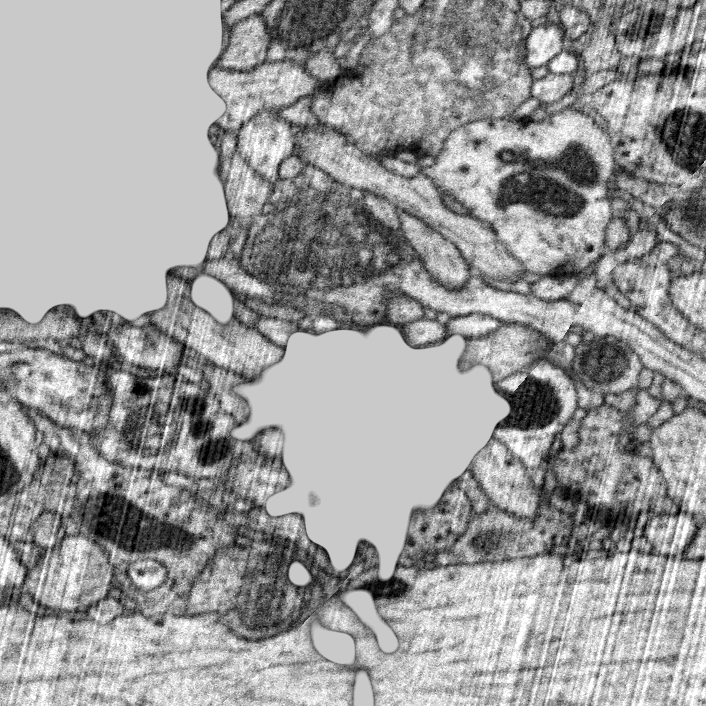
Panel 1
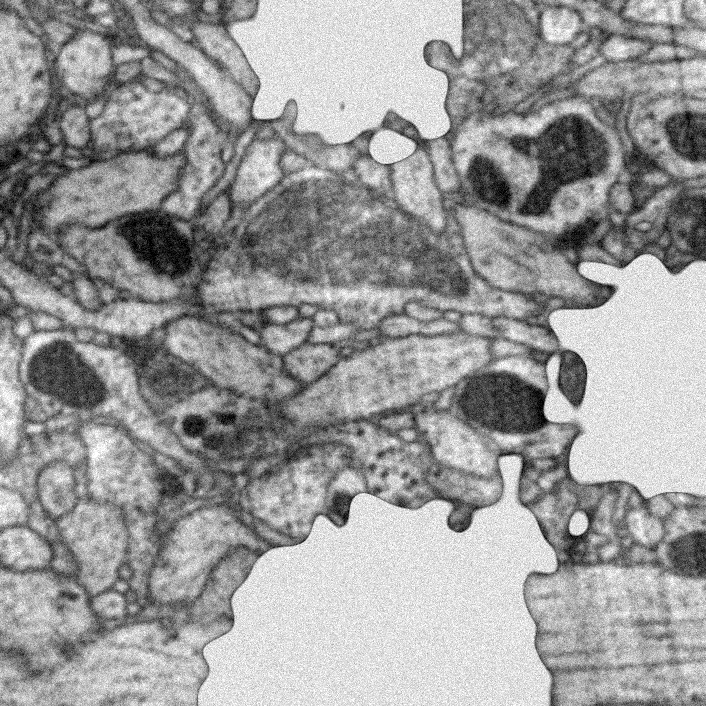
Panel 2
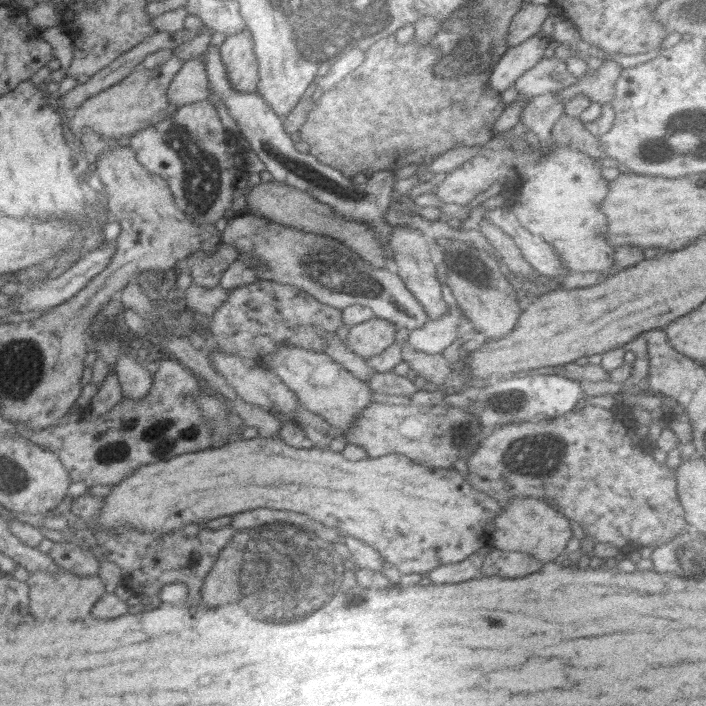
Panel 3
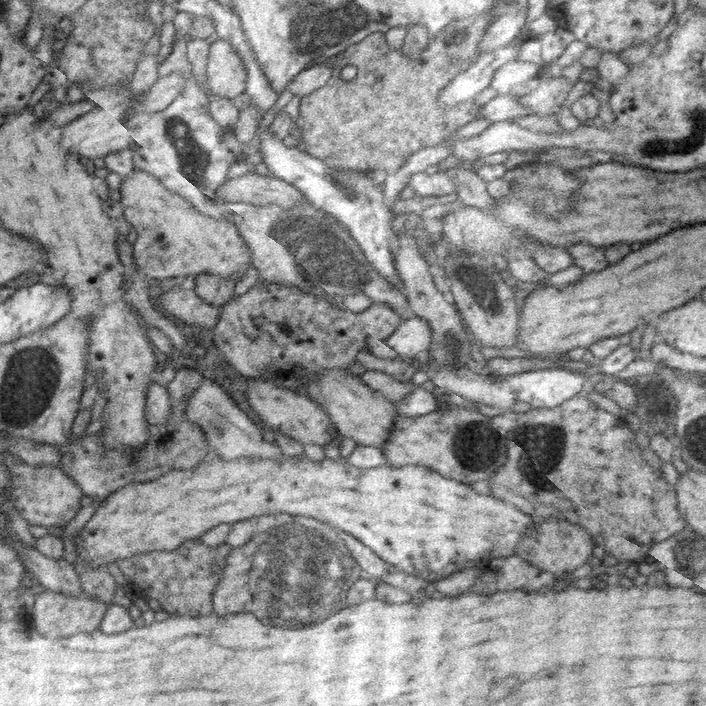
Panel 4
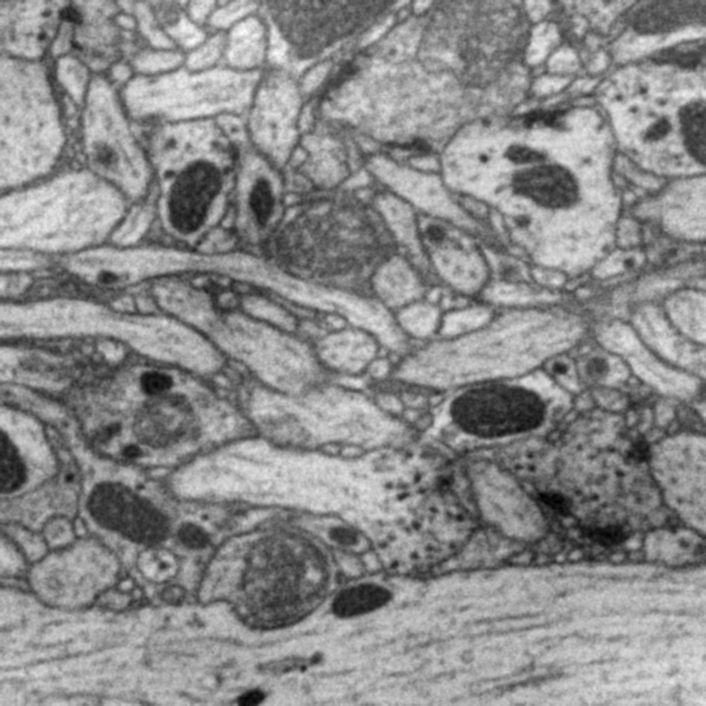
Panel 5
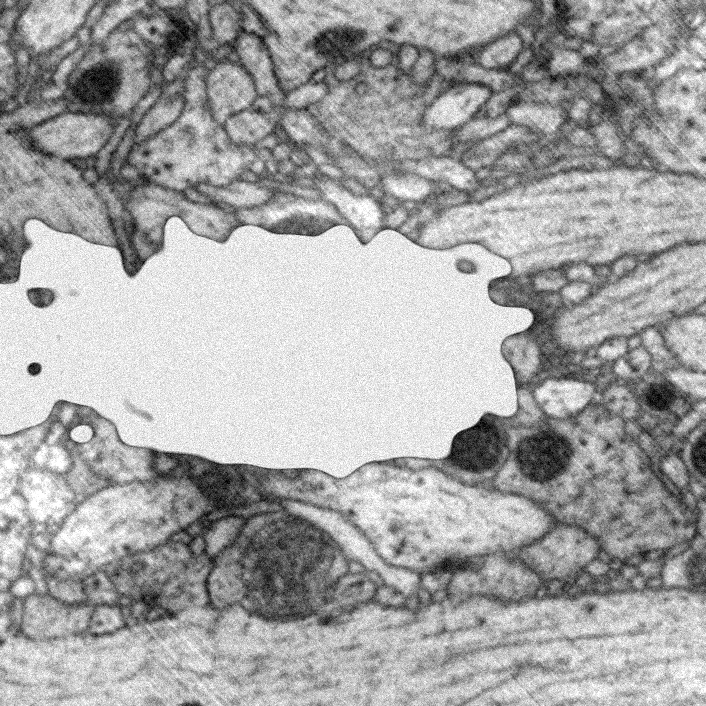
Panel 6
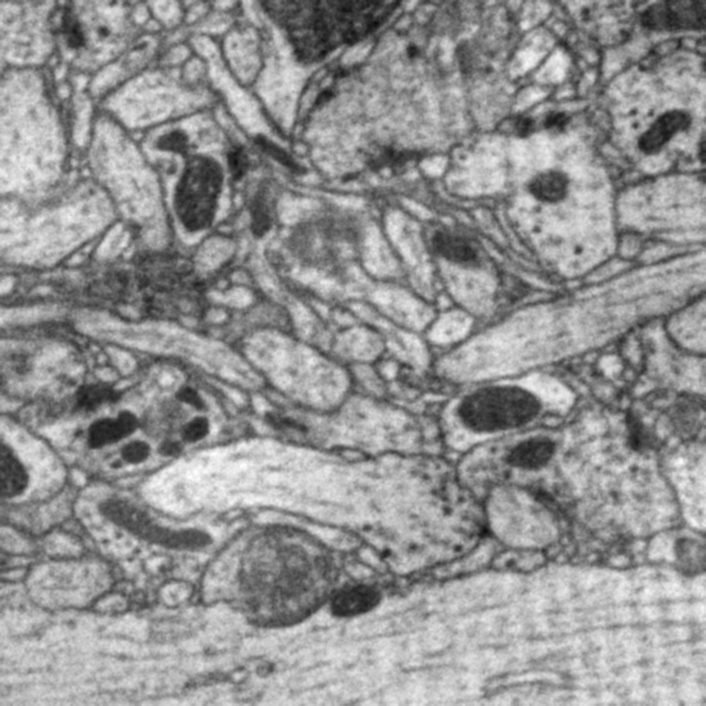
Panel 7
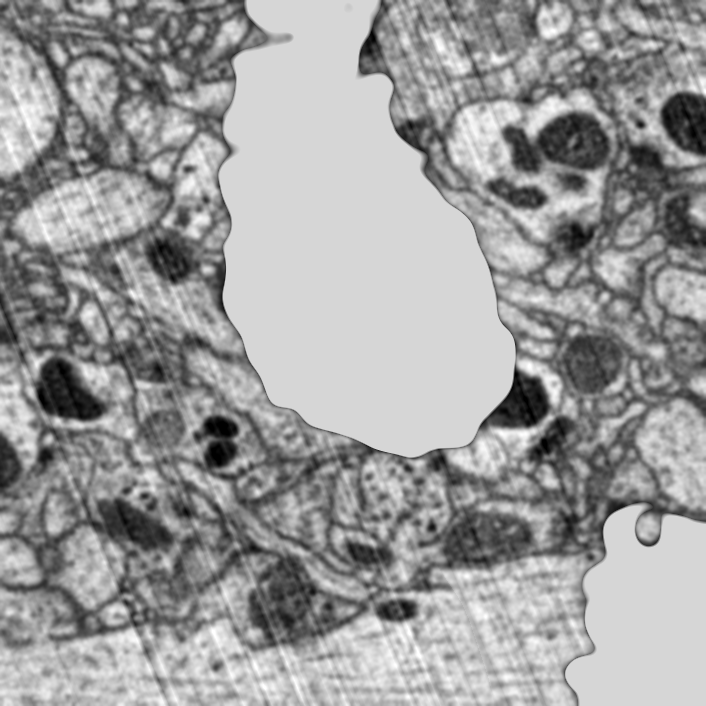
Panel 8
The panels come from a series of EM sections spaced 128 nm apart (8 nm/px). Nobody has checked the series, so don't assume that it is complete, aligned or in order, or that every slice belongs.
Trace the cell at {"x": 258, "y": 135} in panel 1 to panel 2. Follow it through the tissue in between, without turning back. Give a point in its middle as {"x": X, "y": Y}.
{"x": 259, "y": 171}

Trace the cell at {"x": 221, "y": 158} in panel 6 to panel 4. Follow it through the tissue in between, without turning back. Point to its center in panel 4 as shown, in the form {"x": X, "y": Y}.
{"x": 183, "y": 147}

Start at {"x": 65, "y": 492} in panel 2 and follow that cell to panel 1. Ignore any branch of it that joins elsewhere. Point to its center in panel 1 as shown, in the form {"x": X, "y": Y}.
{"x": 48, "y": 533}

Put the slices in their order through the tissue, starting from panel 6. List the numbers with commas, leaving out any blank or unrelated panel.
6, 4, 3, 7, 5, 1, 8, 2

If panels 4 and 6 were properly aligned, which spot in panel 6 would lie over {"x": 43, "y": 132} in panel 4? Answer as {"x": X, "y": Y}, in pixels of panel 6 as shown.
{"x": 34, "y": 125}

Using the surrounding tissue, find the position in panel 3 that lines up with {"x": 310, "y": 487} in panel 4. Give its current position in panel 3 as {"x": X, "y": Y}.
{"x": 301, "y": 480}

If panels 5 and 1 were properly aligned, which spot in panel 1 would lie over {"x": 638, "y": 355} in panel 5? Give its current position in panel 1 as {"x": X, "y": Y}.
{"x": 646, "y": 346}

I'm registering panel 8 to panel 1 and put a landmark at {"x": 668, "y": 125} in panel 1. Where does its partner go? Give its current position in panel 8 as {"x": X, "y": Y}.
{"x": 673, "y": 105}

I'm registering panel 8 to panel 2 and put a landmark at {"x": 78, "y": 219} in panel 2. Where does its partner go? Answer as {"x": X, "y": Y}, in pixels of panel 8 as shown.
{"x": 81, "y": 230}

